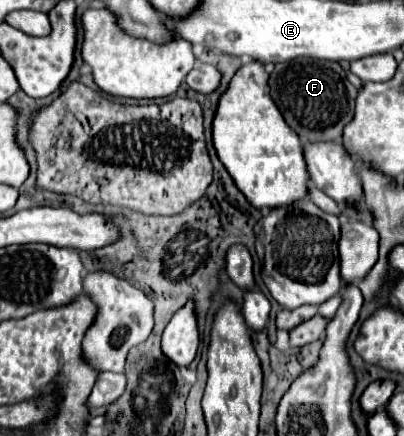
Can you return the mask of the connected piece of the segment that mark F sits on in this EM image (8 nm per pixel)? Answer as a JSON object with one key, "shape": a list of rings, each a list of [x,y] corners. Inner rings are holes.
{"shape":[[[295,59],[279,63],[269,75],[269,87],[271,99],[301,141],[337,141],[343,135],[343,127],[353,119],[357,89],[349,83],[345,69],[335,61]]]}

